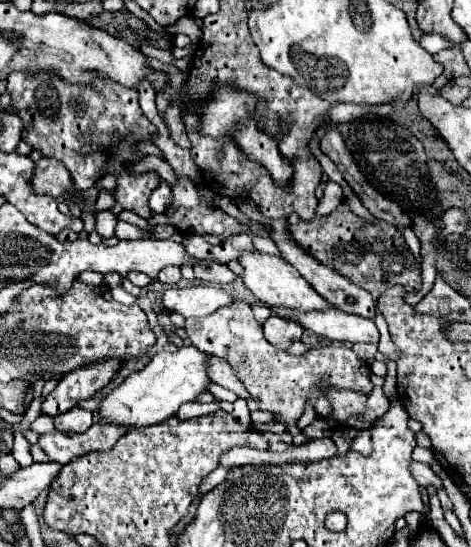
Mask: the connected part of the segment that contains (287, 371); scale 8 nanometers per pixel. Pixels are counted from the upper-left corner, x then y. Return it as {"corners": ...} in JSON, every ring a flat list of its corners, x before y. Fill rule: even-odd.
{"corners":[[236,303,222,307,214,315,198,317,198,319,186,319,184,331,192,345,196,345,204,353,212,353,216,357,228,359,230,365,236,369,240,381,252,395,252,399,258,401,262,411,274,411,280,415,280,421,286,425,296,425,298,417,304,411,306,403,312,403,320,399,318,407,314,405,316,413,320,417,326,417,330,413,330,403,322,399,324,395,318,391,318,385,328,379,338,389,354,389,354,391,372,391,372,381,368,377,368,363,362,361,352,349,346,347,320,347,312,349,304,355,290,355,284,349,274,347,264,339,262,325,254,319,250,305]]}

